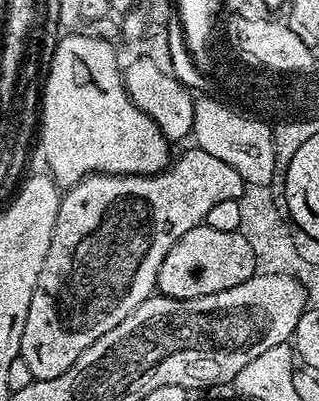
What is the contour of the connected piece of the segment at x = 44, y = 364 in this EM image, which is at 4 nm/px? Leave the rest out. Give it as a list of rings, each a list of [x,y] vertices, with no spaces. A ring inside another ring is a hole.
[[[191,147],[188,153],[183,153],[180,157],[178,154],[166,169],[159,173],[150,173],[148,177],[93,173],[89,177],[82,177],[77,184],[70,186],[62,194],[59,203],[53,239],[49,243],[49,255],[45,255],[45,263],[41,263],[41,275],[37,275],[37,287],[33,291],[33,299],[29,299],[29,315],[25,315],[25,331],[21,335],[19,355],[25,359],[25,363],[29,363],[32,378],[36,381],[44,381],[45,379],[57,379],[57,375],[65,375],[65,371],[69,371],[69,367],[73,367],[73,363],[77,363],[79,356],[93,343],[97,343],[97,339],[101,339],[101,335],[113,331],[113,327],[117,327],[117,323],[121,323],[130,313],[137,311],[137,307],[141,307],[141,303],[145,303],[156,292],[157,271],[161,271],[161,263],[165,263],[165,255],[169,255],[169,251],[175,246],[177,239],[181,239],[181,235],[193,231],[198,225],[204,224],[209,211],[213,207],[217,207],[217,203],[238,201],[244,188],[241,175],[237,175],[237,171],[233,171],[233,167],[229,167],[229,163],[216,159],[214,155],[209,155],[209,151],[198,147]]]

